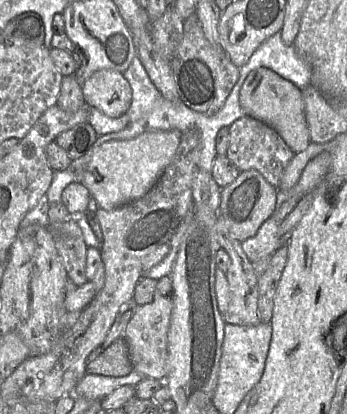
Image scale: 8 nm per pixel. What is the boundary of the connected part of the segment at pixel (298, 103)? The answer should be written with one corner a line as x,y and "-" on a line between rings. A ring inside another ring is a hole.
260,67
251,71
240,90
239,102
246,115
275,129
294,154
305,150
311,143
302,90
273,70

